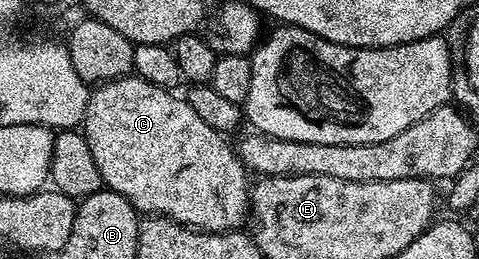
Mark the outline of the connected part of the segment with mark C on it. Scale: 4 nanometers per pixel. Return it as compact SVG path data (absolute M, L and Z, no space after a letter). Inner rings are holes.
M133 73L125 75L122 79L110 79L106 83L99 84L89 94L86 113L82 124L82 133L86 137L86 145L90 145L90 153L94 153L94 162L98 165L98 173L102 173L104 187L114 193L122 193L130 205L134 205L137 212L145 216L163 215L165 219L172 219L175 223L185 223L188 227L194 227L197 231L235 231L245 226L250 219L250 175L239 154L227 143L225 136L219 131L210 129L194 109L190 109L187 98L180 99L169 88L150 85L150 81L141 79Z

